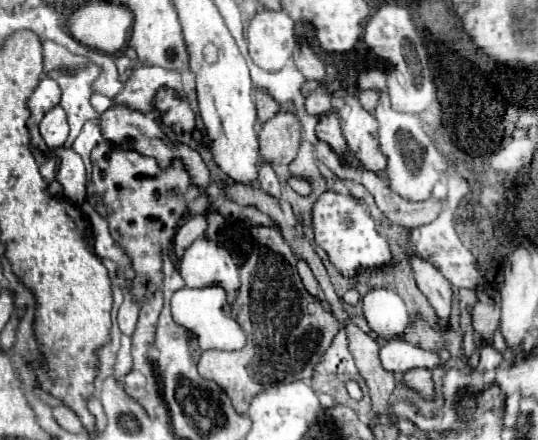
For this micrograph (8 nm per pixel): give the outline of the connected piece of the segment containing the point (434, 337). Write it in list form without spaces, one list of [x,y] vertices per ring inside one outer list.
[[[420,319],[412,321],[404,339],[412,345],[420,345],[422,349],[430,349],[430,351],[440,349],[444,345],[444,339],[436,331],[432,331],[428,325],[424,325],[424,321],[420,321]]]

